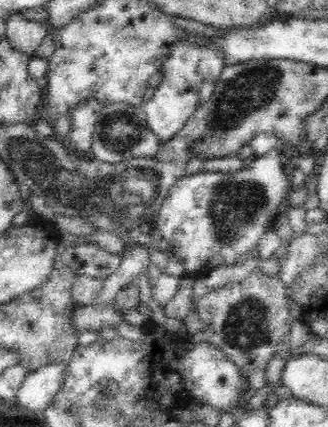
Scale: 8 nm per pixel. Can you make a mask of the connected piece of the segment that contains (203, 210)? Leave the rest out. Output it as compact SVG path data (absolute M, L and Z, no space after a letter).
M277 137L268 152L252 157L251 166L243 172L223 174L204 170L179 178L169 187L158 208L155 228L162 231L191 279L212 267L243 258L269 230L277 212L290 204L281 203L288 199L287 191L292 188L280 164L284 144L283 138Z

